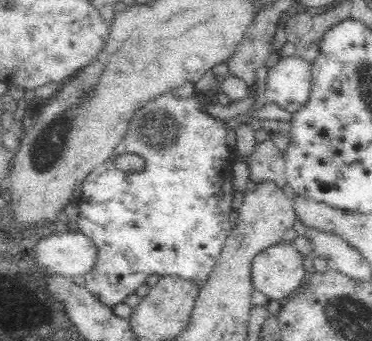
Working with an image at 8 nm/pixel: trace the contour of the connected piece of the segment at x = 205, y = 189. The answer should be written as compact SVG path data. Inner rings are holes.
M175 90L163 93L162 95L155 95L155 99L139 105L129 119L129 125L123 135L121 141L116 145L114 154L108 159L107 162L102 163L101 167L95 168L87 177L84 182L79 186L78 194L81 196L79 203L77 220L78 229L81 230L87 237L93 240L93 243L98 247L98 258L95 264L95 269L91 273L84 276L86 289L95 295L99 301L107 306L115 306L124 303L125 299L137 291L138 287L146 284L147 278L150 275L156 274L157 276L177 275L183 279L205 283L211 271L215 268L219 254L223 249L227 236L233 227L235 217L232 214L231 201L233 201L233 173L231 173L231 166L234 160L233 149L229 147L225 140L227 135L227 124L225 120L215 118L203 111L201 107L205 101L201 100L197 94L193 93L187 97L177 97ZM119 154L141 155L145 159L145 167L143 171L130 172L129 169L122 170L116 164L116 159Z

